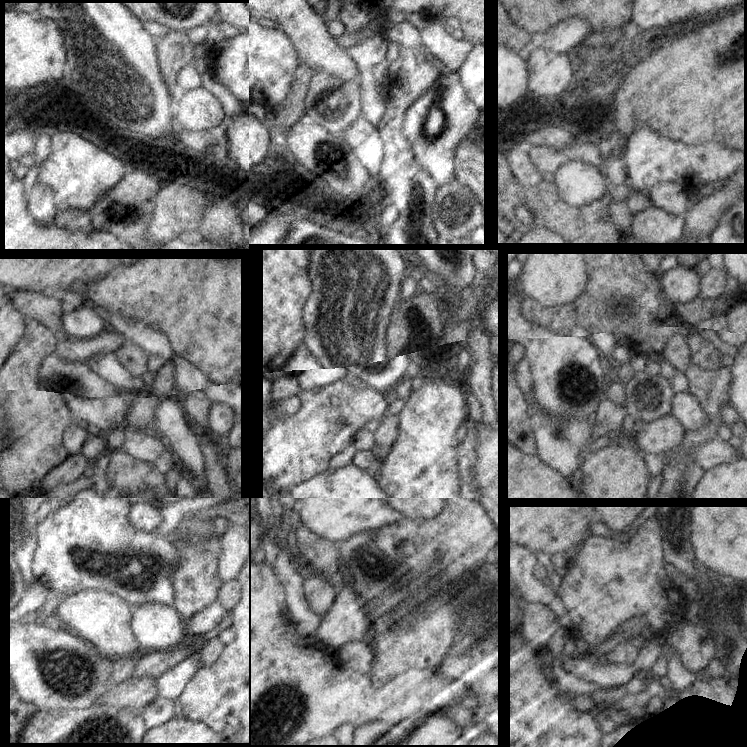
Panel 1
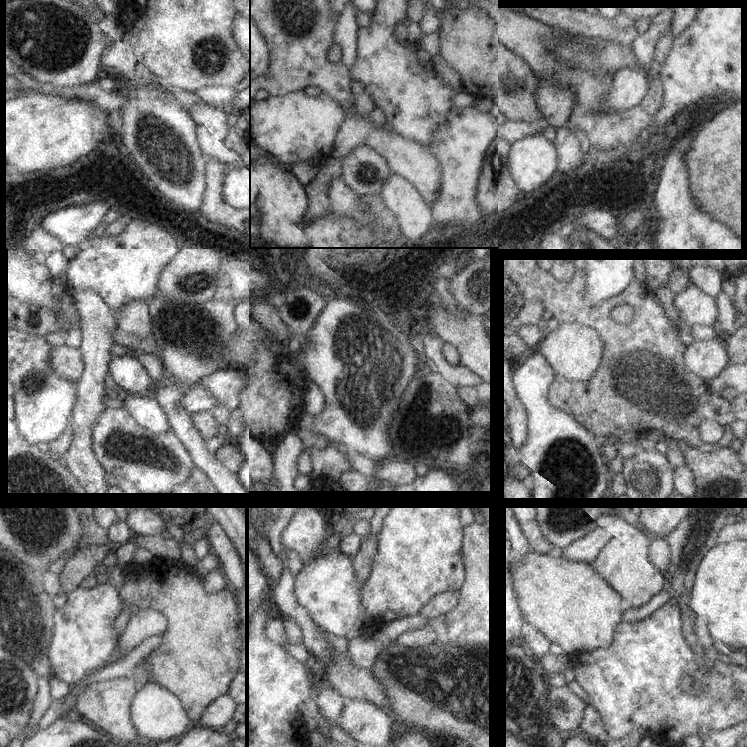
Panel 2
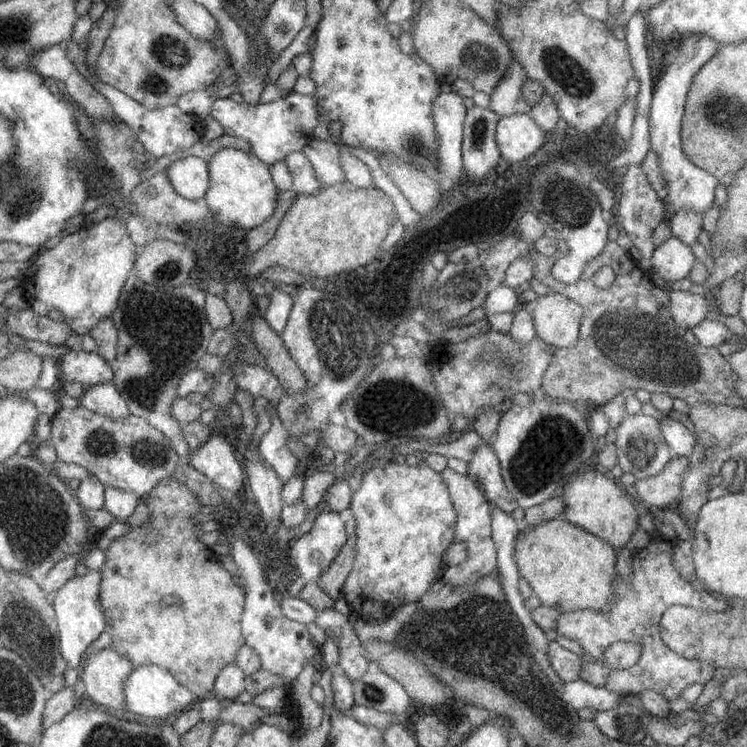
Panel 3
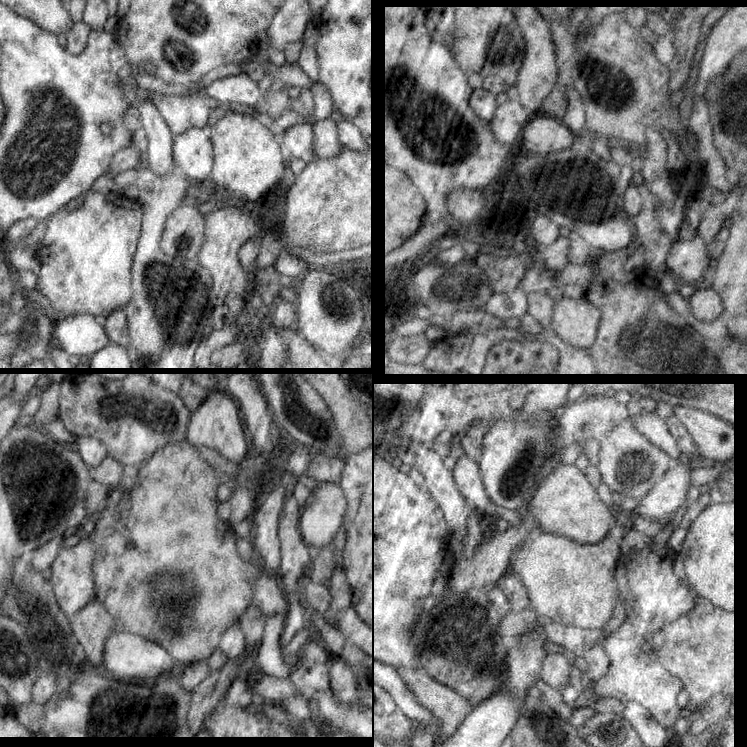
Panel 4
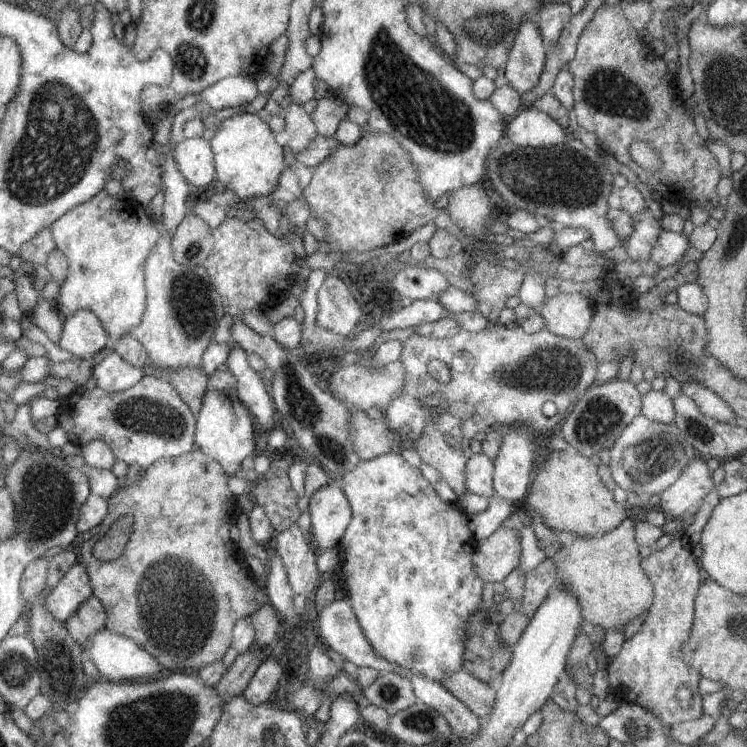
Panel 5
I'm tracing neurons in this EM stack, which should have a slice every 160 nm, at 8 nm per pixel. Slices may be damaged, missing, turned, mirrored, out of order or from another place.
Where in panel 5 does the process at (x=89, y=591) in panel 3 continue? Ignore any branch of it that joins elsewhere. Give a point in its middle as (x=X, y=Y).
(x=74, y=591)

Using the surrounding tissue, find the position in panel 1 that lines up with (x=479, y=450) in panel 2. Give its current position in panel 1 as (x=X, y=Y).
(x=478, y=373)

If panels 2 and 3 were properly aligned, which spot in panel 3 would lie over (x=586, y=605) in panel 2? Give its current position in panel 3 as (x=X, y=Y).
(x=567, y=556)

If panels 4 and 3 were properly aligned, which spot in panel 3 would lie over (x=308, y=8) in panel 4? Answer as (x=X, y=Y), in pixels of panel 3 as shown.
(x=294, y=30)

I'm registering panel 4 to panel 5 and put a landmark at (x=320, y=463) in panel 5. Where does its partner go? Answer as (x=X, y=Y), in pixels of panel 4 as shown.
(x=318, y=453)

